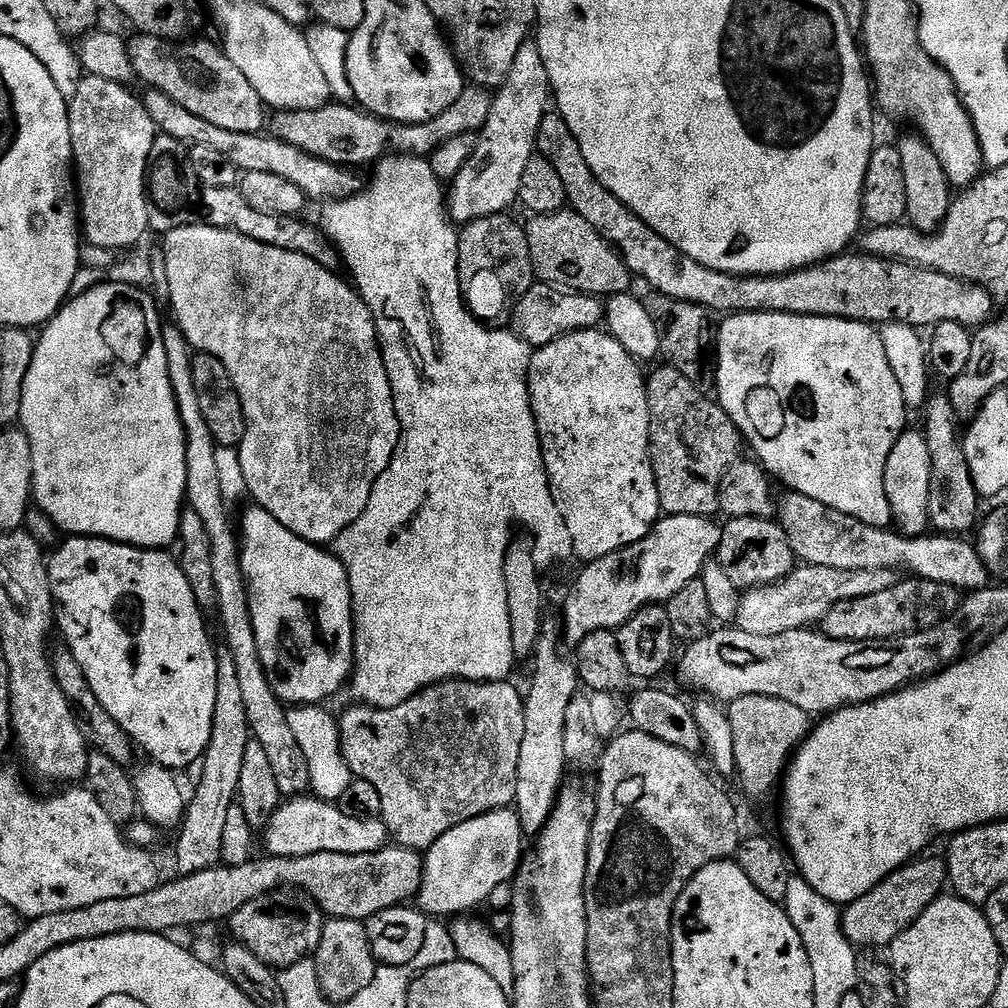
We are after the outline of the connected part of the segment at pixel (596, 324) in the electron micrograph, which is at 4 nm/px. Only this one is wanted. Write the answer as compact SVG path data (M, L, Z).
M536 282L525 296L515 301L510 320L511 316L511 331L533 349L538 349L571 332L580 332L584 328L599 329L605 323L605 301L588 292L574 292L554 284Z

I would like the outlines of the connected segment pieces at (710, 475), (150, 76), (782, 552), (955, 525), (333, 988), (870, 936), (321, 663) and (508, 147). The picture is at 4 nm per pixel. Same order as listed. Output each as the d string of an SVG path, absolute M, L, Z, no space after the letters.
M663 366L647 377L648 386L648 453L652 459L654 478L658 482L661 513L670 516L715 517L720 512L718 490L726 470L741 459L742 437L736 423L726 414L715 399L707 400L701 389L677 368Z
M136 34L133 37L128 40L128 57L132 59L132 69L135 75L139 79L141 76L148 88L156 88L159 92L164 92L178 106L186 106L186 110L190 110L190 114L198 114L198 118L203 118L205 122L210 122L213 126L219 126L221 130L259 133L265 131L265 102L258 94L258 90L254 90L254 86L250 86L246 74L242 74L242 70L238 70L238 66L234 66L234 62L230 62L223 47L216 45L215 48L208 40L200 40L197 44L184 44L188 42L173 42L143 34Z
M731 518L727 523L723 525L715 559L737 588L747 590L762 584L773 584L789 576L792 569L797 567L796 555L782 526L775 519Z
M944 394L933 395L923 409L922 415L924 415L922 431L930 446L930 462L932 463L930 506L928 507L928 519L931 527L940 534L968 534L964 532L970 531L972 527L973 531L981 519L982 497L979 490L976 489L964 453L961 421L956 415L954 406Z
M332 918L325 923L322 938L314 953L314 963L320 989L324 996L339 1006L354 994L362 994L370 982L374 982L374 974L378 967L376 955L372 952L367 927L361 921L350 918Z
M925 855L911 864L905 864L894 874L890 874L870 894L862 894L853 904L843 909L840 924L844 928L846 938L857 949L887 949L920 917L935 900L942 895L948 884L948 865L943 859Z
M251 506L244 512L244 517L238 520L238 532L240 541L240 565L244 581L248 587L248 605L250 606L250 618L254 626L254 638L258 642L258 658L262 662L262 670L274 690L274 694L285 705L323 705L330 699L340 687L349 683L353 667L356 663L356 621L352 614L352 591L350 590L350 578L346 566L327 547L319 544L312 544L308 540L298 538L274 514L270 514L265 508Z
M526 42L514 58L514 66L510 66L506 82L495 89L490 118L486 118L478 133L470 162L462 166L447 189L446 211L457 225L463 226L487 216L507 213L508 207L517 203L522 173L526 170L526 162L537 155L538 130L549 108L550 85L546 62L542 62L542 54L536 43Z

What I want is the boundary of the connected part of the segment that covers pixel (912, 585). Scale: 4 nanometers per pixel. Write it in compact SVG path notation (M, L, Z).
M904 578L899 584L890 586L890 590L878 590L878 594L870 594L867 598L854 598L850 602L838 602L824 615L818 628L825 636L842 642L872 642L873 640L893 640L906 634L914 634L922 630L930 630L930 626L938 626L946 622L960 606L961 593L942 582L930 582L919 578Z

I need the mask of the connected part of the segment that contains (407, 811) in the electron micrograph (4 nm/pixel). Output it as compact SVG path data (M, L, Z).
M443 680L441 684L431 684L418 694L414 694L406 702L393 708L372 708L368 704L357 703L356 708L348 708L339 713L341 753L353 777L370 782L374 790L378 790L378 798L382 798L382 810L379 819L388 827L389 837L399 847L427 850L446 830L454 830L462 822L470 818L478 818L487 812L515 805L518 790L518 753L522 750L522 734L526 734L526 714L524 713L524 696L508 680Z

